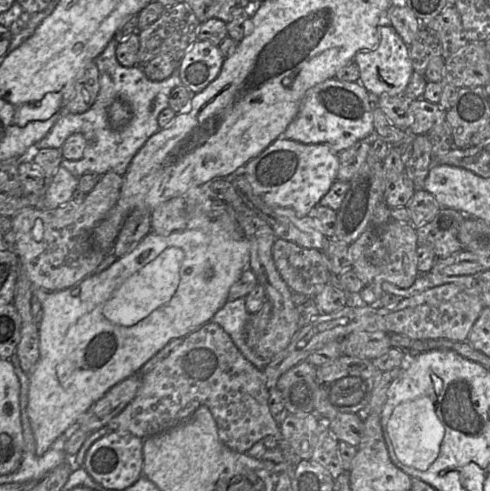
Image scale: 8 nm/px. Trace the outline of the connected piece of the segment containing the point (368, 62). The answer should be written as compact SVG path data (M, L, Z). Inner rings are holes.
M391 24L379 26L379 45L368 51L358 52L353 62L360 71L359 83L373 98L381 95L403 95L414 73L410 59L410 47L407 46Z

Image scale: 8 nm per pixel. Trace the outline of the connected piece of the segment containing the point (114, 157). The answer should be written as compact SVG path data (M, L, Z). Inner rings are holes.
M112 39L104 51L95 59L95 64L99 70L100 89L93 105L83 113L66 112L62 114L47 135L34 145L35 149L60 149L70 135L84 134L88 145L83 157L80 160L65 160L63 158L61 163L77 178L84 174L96 174L101 177L108 172L124 176L137 152L160 129L158 116L162 110L169 107L171 91L182 83L179 66L171 76L163 81L149 80L143 68L139 66L122 66L116 58L117 45L118 42ZM117 98L127 101L133 111L133 117L128 125L120 130L113 129L108 119L108 108Z

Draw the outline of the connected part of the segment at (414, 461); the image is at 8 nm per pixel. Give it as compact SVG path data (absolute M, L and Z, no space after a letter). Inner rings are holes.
M428 397L403 402L396 406L387 424L394 452L401 463L420 471L427 470L437 459L445 429L436 416Z

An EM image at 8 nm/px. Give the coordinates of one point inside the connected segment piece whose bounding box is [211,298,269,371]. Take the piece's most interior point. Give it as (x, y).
(232, 317)

